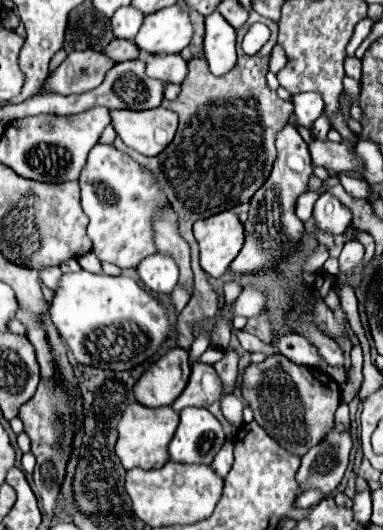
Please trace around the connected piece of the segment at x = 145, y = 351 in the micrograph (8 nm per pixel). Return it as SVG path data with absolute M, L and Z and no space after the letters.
M87 271L65 273L61 277L59 293L55 293L51 301L51 321L55 323L55 327L61 333L61 339L67 343L67 347L73 351L79 363L93 367L107 367L111 371L129 371L141 365L143 361L155 357L171 333L167 307L147 289L137 285L131 277L93 275Z

